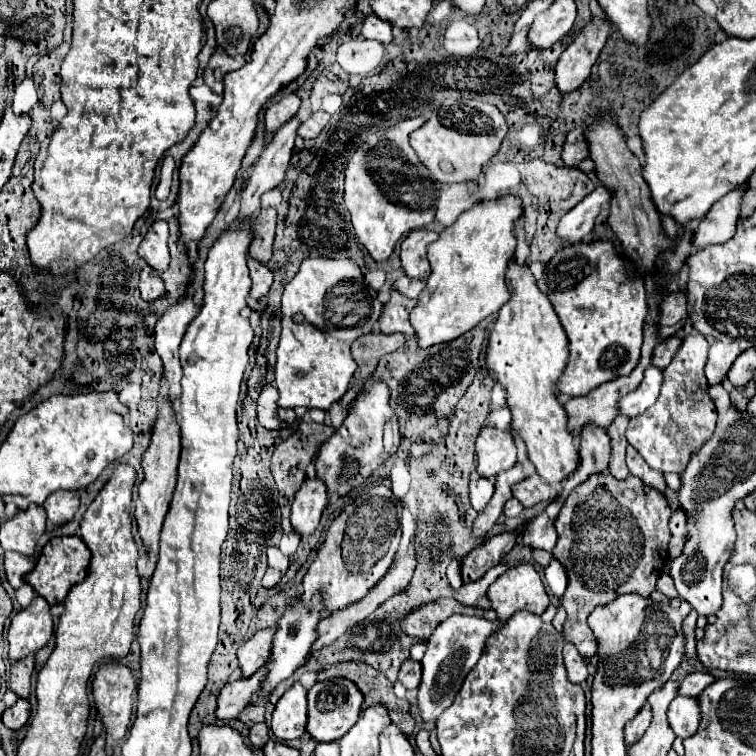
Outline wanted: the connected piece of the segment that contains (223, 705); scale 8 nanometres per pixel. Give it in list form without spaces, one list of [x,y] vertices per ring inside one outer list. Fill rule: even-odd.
[[[265,665],[247,679],[227,683],[217,697],[217,717],[223,721],[235,719],[245,707],[249,707],[253,693],[257,693],[257,689],[261,689],[263,679],[265,679]]]

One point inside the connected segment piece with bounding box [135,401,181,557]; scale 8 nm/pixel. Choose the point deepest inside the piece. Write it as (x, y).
(160, 462)

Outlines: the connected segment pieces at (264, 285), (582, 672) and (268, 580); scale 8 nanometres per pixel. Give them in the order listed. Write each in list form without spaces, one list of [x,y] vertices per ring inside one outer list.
[[[251,257],[247,261],[247,265],[249,265],[249,271],[251,271],[251,281],[253,281],[251,297],[255,301],[259,301],[259,299],[269,295],[271,285],[273,285],[273,273],[267,269],[267,265],[263,265],[263,263],[259,263],[259,261],[251,259]]]
[[[565,643],[563,647],[563,661],[567,669],[567,677],[571,683],[583,683],[587,679],[587,665],[585,659],[579,655],[573,643]]]
[[[269,547],[267,549],[267,557],[269,557],[269,567],[267,567],[267,573],[263,577],[263,587],[265,589],[271,589],[275,587],[281,577],[287,573],[287,567],[289,567],[289,559],[277,549],[277,547]]]

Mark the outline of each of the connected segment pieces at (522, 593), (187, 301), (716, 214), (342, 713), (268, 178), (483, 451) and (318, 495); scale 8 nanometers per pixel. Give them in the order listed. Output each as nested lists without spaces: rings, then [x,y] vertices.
[[[533,565],[511,567],[491,583],[487,597],[501,621],[507,621],[517,611],[541,615],[549,605],[549,597]]]
[[[185,295],[179,305],[167,309],[163,317],[155,325],[155,349],[165,365],[165,379],[169,387],[169,399],[171,405],[175,405],[175,399],[181,397],[181,363],[179,363],[179,345],[181,337],[185,335],[185,325],[197,317],[199,307],[193,303],[191,295]]]
[[[739,185],[721,201],[717,201],[709,213],[703,217],[701,225],[695,229],[693,243],[701,249],[711,243],[725,243],[735,235],[735,225],[737,225],[737,215],[741,211],[741,203],[745,197],[745,191],[749,185]]]
[[[333,677],[327,681],[315,683],[309,693],[309,721],[307,721],[307,733],[319,741],[319,743],[329,743],[329,741],[339,741],[359,719],[361,713],[361,703],[363,703],[363,693],[353,685],[353,681],[345,677]]]
[[[297,117],[289,119],[281,129],[275,131],[271,143],[263,149],[263,153],[257,161],[257,167],[255,167],[253,175],[249,177],[249,183],[243,191],[239,217],[247,219],[253,213],[257,213],[261,195],[265,191],[277,187],[283,181],[289,159],[293,155],[293,143],[295,143],[299,125],[301,125],[301,121]]]
[[[483,427],[477,437],[477,471],[481,477],[495,477],[501,471],[511,469],[517,463],[517,447],[509,431],[495,427]]]
[[[305,479],[301,489],[295,495],[293,509],[291,509],[291,525],[293,529],[305,537],[311,535],[319,521],[321,513],[327,505],[327,487],[319,479]]]

